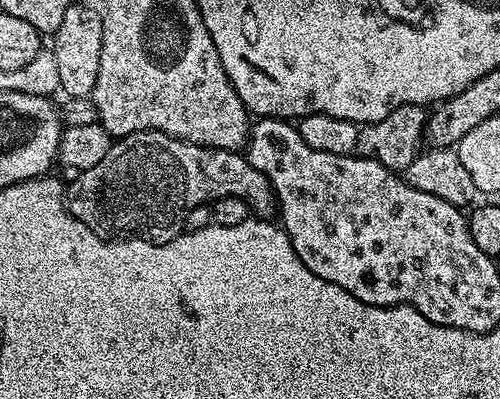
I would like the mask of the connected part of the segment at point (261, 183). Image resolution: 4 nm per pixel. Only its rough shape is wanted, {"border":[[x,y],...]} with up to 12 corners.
{"border":[[158,130],[116,139],[65,188],[78,224],[158,244],[191,208],[271,184],[236,150]]}

